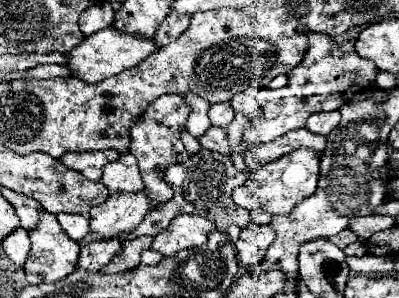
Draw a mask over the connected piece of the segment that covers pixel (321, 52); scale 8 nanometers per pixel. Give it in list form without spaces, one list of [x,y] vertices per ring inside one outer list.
[[[310,33],[308,35],[308,49],[300,65],[288,73],[288,85],[276,91],[268,91],[266,95],[246,95],[236,93],[232,97],[234,111],[242,111],[250,117],[250,125],[244,131],[242,139],[250,143],[266,143],[284,135],[292,129],[300,129],[306,125],[306,119],[316,111],[336,111],[346,101],[350,101],[362,87],[374,83],[378,67],[360,57],[356,51],[342,51],[338,43],[326,33]]]

